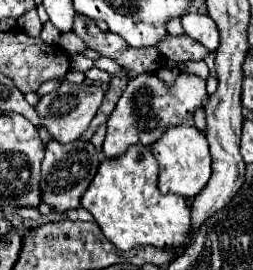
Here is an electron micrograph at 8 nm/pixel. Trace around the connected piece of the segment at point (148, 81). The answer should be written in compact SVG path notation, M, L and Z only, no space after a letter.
M143 73L133 77L127 83L127 89L123 91L121 99L117 101L117 107L113 109L109 121L107 121L107 137L103 143L105 157L119 157L125 153L129 145L145 145L151 147L155 141L163 137L169 125L183 125L185 117L193 115L195 109L203 105L203 99L207 97L205 91L205 79L199 79L195 75L179 73L173 83L165 83L155 73Z

